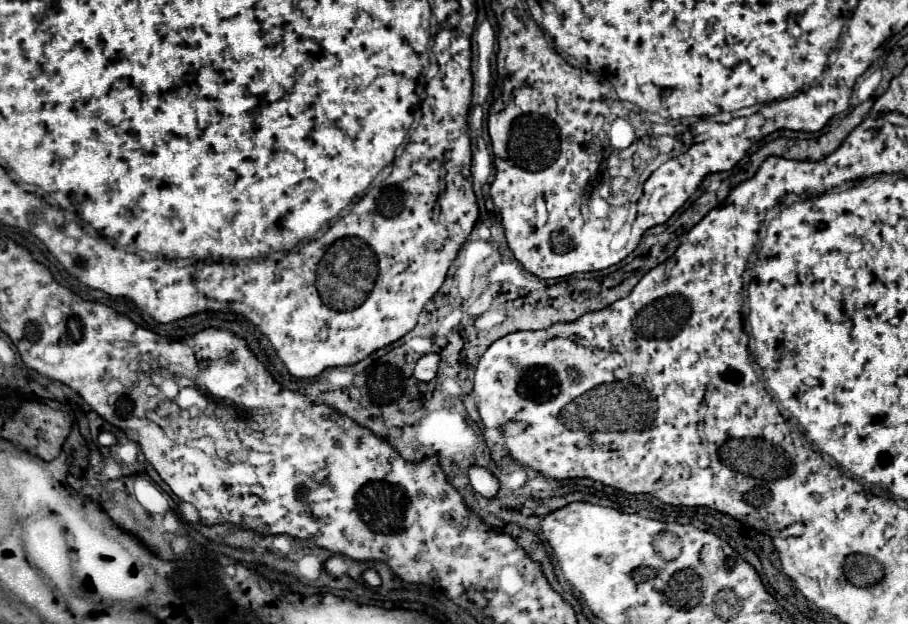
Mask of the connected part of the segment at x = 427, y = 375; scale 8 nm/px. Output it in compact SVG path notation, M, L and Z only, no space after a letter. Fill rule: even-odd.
M426 354L426 356L422 356L418 360L416 368L414 368L414 378L420 380L420 382L434 380L436 370L438 370L438 364L440 364L440 356L438 354Z

